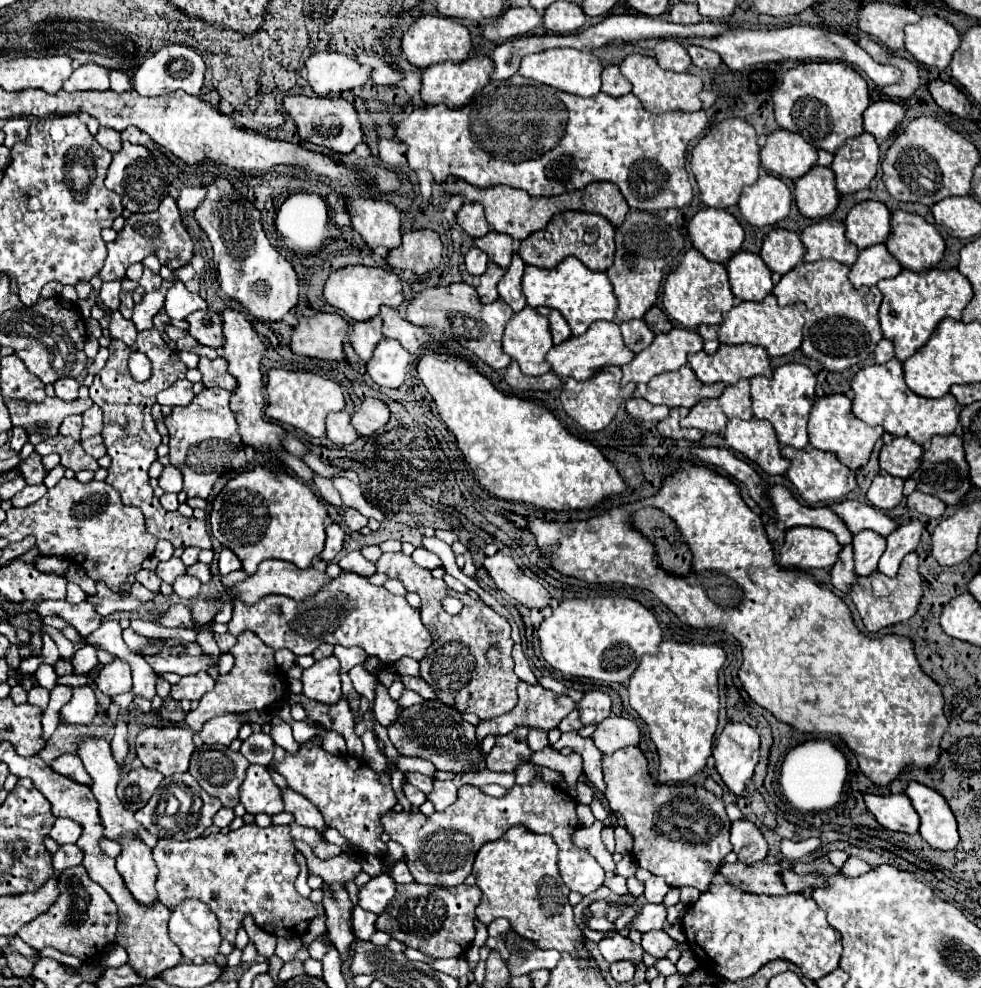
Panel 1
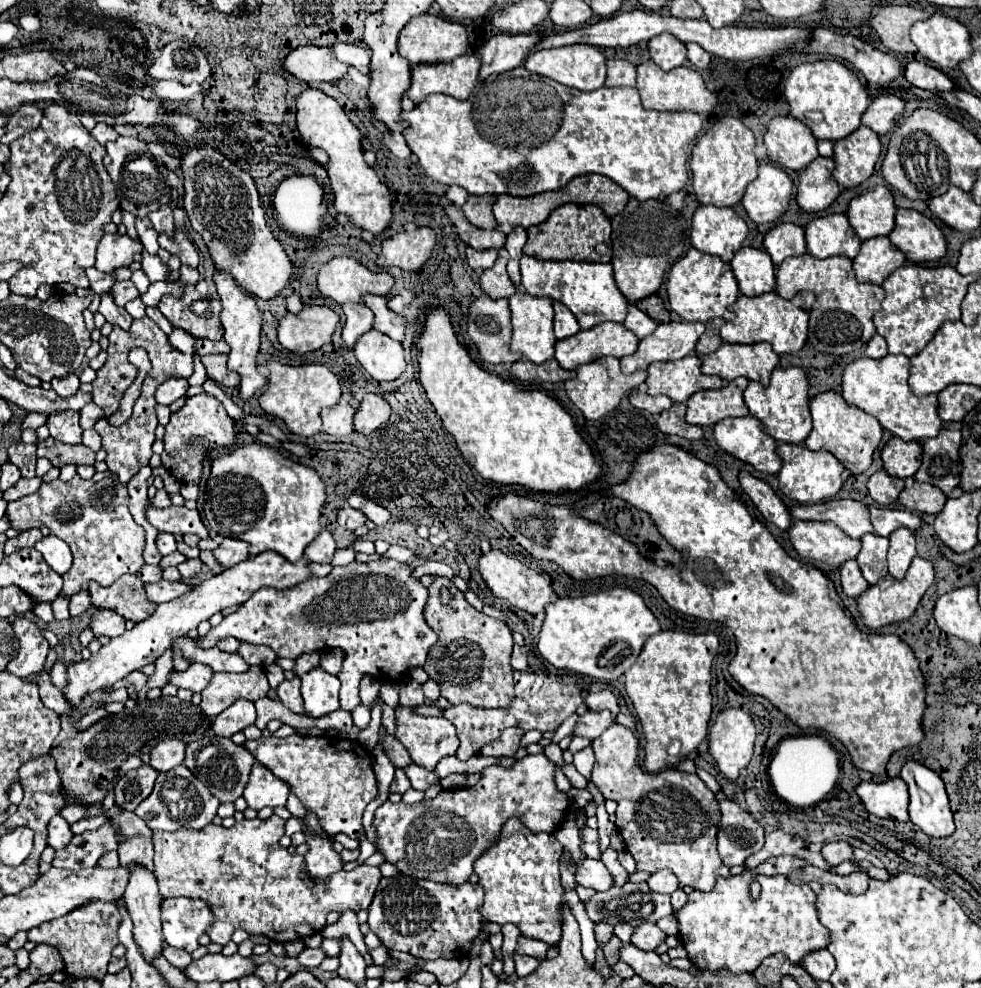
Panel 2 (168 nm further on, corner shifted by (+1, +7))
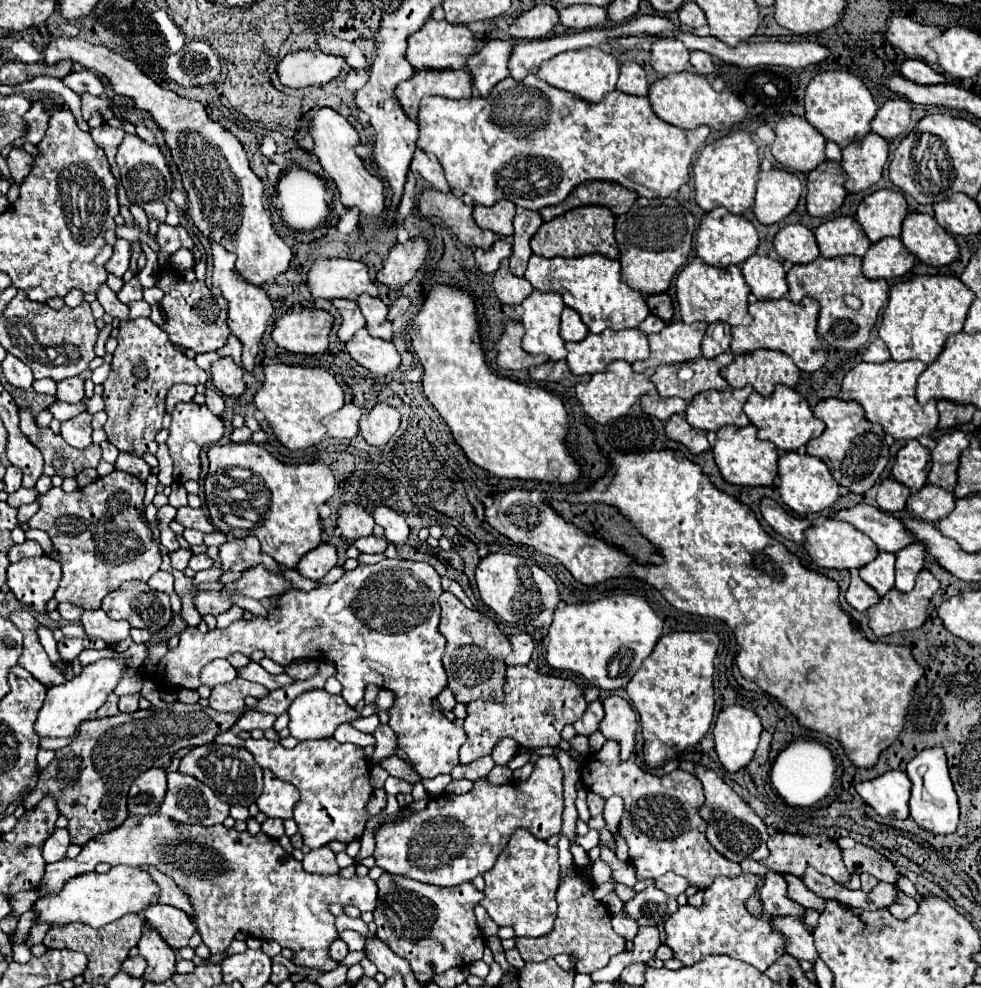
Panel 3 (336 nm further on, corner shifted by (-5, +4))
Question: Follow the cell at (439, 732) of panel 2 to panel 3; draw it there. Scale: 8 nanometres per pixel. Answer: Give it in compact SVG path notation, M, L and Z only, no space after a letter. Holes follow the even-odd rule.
M381 560L379 564L375 566L357 566L355 570L351 572L345 572L335 584L327 584L327 586L319 586L311 592L303 592L303 590L287 590L283 596L279 596L279 608L269 608L269 616L267 618L253 618L253 620L237 620L237 622L231 622L227 628L219 630L209 630L207 634L201 634L197 628L187 628L181 632L179 636L179 644L171 650L167 650L167 654L157 662L155 670L149 674L149 678L161 688L161 690L169 690L169 692L177 692L177 690L183 690L183 688L191 688L191 690L197 690L201 686L201 680L199 680L199 672L205 664L209 664L211 660L215 658L229 658L231 654L235 652L241 652L245 656L251 656L255 650L261 650L265 652L267 658L271 658L273 662L281 664L281 666L287 666L291 664L293 660L305 660L305 658L321 658L321 660L333 660L337 664L337 674L335 678L343 684L343 700L353 708L359 700L363 700L363 690L367 684L375 684L379 688L385 688L385 690L391 690L395 694L395 708L389 708L389 724L393 728L393 732L397 734L397 744L401 750L407 752L407 756L411 758L411 762L415 764L415 770L421 778L435 778L439 774L451 774L451 770L459 764L459 748L463 746L465 742L465 730L463 728L457 728L451 720L445 718L443 712L439 712L435 706L433 706L433 700L435 696L439 696L439 692L443 688L447 688L447 674L445 674L445 668L443 668L443 654L445 654L445 636L439 632L439 614L441 614L441 606L439 606L439 596L443 592L443 586L441 586L441 576L435 572L435 568L427 562L409 562L409 560Z

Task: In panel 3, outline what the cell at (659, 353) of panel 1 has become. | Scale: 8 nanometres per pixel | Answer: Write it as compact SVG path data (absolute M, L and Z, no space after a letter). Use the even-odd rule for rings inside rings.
M669 322L663 332L649 334L651 356L643 362L635 362L635 372L645 372L647 368L657 368L661 364L691 362L701 354L701 340L707 332L707 324L685 324Z

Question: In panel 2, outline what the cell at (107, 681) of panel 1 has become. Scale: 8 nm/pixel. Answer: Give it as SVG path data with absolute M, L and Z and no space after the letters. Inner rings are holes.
M265 551L253 559L241 561L239 565L225 569L221 575L215 575L215 577L195 585L191 589L191 593L185 593L185 597L179 597L177 601L171 601L171 603L157 605L155 613L149 619L137 623L131 631L125 631L121 637L111 639L107 645L103 645L99 649L99 653L91 655L91 659L71 663L67 667L69 685L65 689L65 697L69 699L71 705L77 705L85 693L99 691L103 687L111 687L117 681L121 681L127 673L141 669L149 663L155 663L155 659L161 657L171 647L171 641L175 637L187 635L189 629L195 629L201 621L209 619L213 613L219 613L231 605L243 605L261 587L289 589L297 583L303 583L309 577L311 577L309 565L285 561L285 557L281 557L279 553L273 553L273 551Z

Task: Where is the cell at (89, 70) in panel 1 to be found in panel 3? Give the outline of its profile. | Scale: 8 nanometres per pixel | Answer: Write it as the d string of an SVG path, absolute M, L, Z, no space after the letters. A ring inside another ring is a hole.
M83 70L83 72L71 72L69 76L63 78L63 82L75 90L77 94L83 94L83 92L89 92L91 96L103 96L105 94L105 88L101 84L101 80L89 72L89 70Z

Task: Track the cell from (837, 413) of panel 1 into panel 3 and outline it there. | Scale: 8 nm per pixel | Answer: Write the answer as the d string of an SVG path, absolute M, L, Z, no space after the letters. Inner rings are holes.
M839 398L821 400L813 408L813 414L821 422L825 422L827 428L819 438L809 440L807 454L823 460L839 486L845 486L849 492L863 496L879 482L881 472L891 458L889 446L885 444L883 428L879 424L871 424L857 402L845 402Z

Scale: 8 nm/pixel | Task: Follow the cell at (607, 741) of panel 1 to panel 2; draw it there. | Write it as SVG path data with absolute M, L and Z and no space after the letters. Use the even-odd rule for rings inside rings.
M583 711L579 721L577 721L575 735L587 737L587 739L597 739L611 723L615 723L615 717L611 713L605 713L605 711L599 711L599 713Z

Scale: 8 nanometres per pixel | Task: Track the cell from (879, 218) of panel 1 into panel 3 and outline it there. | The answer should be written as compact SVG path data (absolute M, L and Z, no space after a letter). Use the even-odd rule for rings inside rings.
M877 190L863 198L857 208L857 220L871 242L887 236L901 236L901 226L907 216L907 200L897 190Z

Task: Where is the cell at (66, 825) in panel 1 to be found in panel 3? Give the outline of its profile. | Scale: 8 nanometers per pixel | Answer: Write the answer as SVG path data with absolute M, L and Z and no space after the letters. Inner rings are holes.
M57 828L45 842L43 846L43 858L47 864L57 862L65 858L65 852L69 848L69 832L65 828Z

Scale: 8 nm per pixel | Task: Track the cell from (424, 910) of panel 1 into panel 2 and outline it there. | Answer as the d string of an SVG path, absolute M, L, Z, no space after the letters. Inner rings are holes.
M397 875L391 879L383 877L369 907L369 927L383 941L383 945L393 951L407 951L421 959L439 959L439 957L465 959L471 941L477 937L481 929L483 921L479 913L481 903L483 903L483 887L479 883L473 885L467 881L463 885L449 885L427 879L413 879L409 875Z

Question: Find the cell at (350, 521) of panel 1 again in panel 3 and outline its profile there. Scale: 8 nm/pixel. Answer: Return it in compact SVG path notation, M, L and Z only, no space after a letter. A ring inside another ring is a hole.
M345 502L337 510L337 528L339 528L343 540L347 540L347 542L353 542L363 536L371 536L373 526L375 526L375 520L373 520L371 512L365 510L357 502Z

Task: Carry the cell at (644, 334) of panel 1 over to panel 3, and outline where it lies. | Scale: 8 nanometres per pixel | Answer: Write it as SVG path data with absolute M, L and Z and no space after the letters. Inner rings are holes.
M649 314L649 316L639 324L639 330L641 330L641 332L645 332L645 334L653 334L653 332L661 332L661 330L663 330L663 326L665 326L665 322L663 322L663 320L659 320L659 316Z

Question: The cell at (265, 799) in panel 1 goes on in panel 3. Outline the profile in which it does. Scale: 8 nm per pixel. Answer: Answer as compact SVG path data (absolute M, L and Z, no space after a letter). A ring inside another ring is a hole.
M263 770L265 788L263 794L257 798L259 810L269 818L287 820L293 816L293 806L299 800L299 792L295 786L279 780L273 772Z

